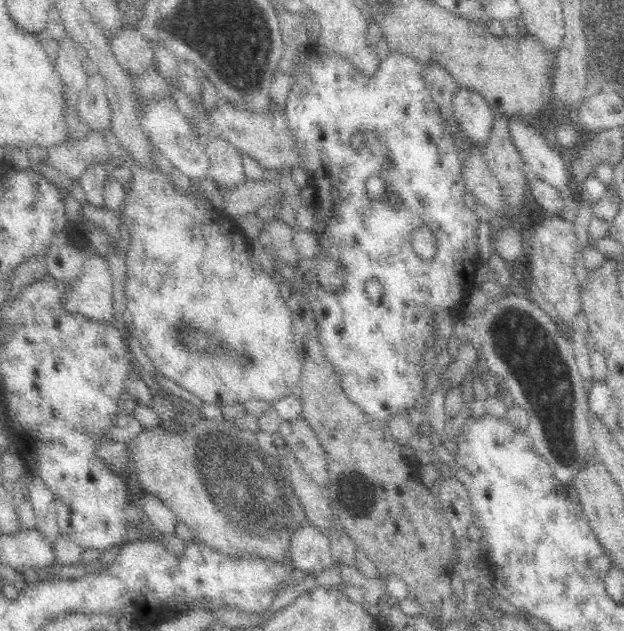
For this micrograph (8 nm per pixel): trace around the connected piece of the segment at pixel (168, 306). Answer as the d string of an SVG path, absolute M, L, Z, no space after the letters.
M87 131L87 135L80 140L66 140L56 146L48 146L44 148L44 159L48 161L48 165L62 174L66 174L68 178L78 179L82 172L93 163L105 163L108 159L121 158L124 160L125 168L130 170L133 181L128 196L128 201L124 205L123 213L121 214L121 222L128 226L131 243L129 245L126 259L126 279L125 279L125 296L126 296L126 317L131 321L135 337L140 341L140 347L156 372L162 374L168 380L176 383L184 390L192 393L206 404L216 404L216 406L232 406L235 404L244 405L248 402L266 402L271 405L274 401L284 397L295 395L297 392L297 383L301 376L301 358L299 354L299 344L293 332L294 316L284 299L280 289L268 271L262 269L256 262L232 262L234 258L234 244L230 238L228 230L218 228L214 218L220 218L220 211L213 209L210 204L200 196L199 199L186 197L180 189L174 187L176 176L167 176L160 171L143 171L137 166L133 166L131 158L126 156L126 151L118 145L114 133L96 133L96 131Z

